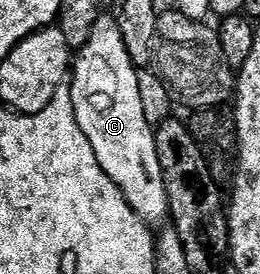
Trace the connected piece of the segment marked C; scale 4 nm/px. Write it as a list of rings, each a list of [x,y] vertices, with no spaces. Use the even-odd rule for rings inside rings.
[[[102,16],[87,44],[72,59],[69,91],[75,120],[79,120],[83,136],[91,140],[91,148],[95,148],[95,160],[107,172],[110,183],[123,192],[133,211],[146,223],[154,224],[170,217],[169,197],[157,155],[155,130],[143,116],[137,72],[120,34],[118,19]]]

